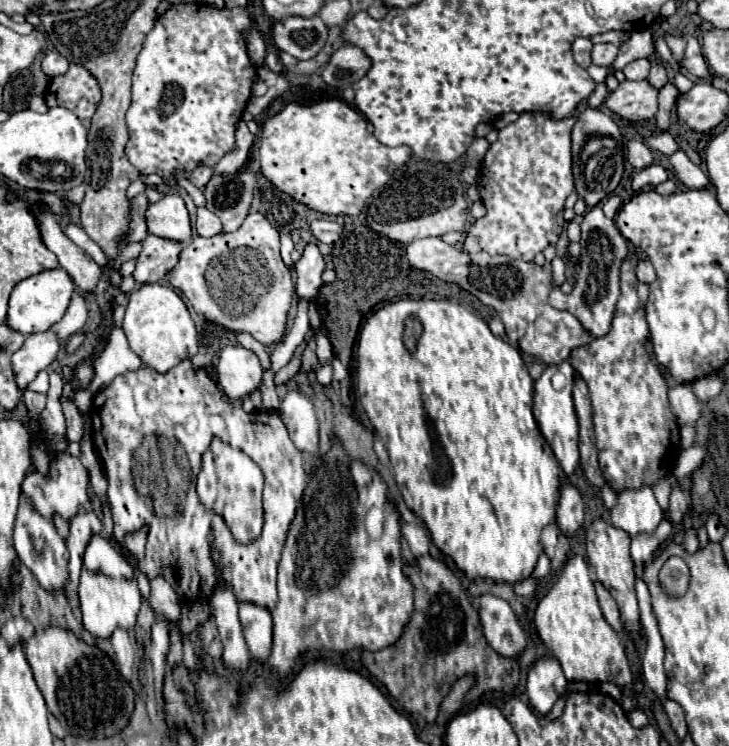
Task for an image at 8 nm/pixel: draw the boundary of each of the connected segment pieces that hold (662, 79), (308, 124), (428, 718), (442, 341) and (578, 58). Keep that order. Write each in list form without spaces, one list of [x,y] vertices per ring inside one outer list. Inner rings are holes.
[[[653,65],[653,67],[651,67],[651,73],[649,73],[649,77],[647,77],[647,81],[649,81],[653,87],[657,87],[657,89],[663,87],[663,85],[669,81],[665,67],[663,67],[663,65]]]
[[[329,99],[315,105],[299,105],[289,103],[281,113],[269,117],[263,123],[261,137],[259,137],[259,159],[261,159],[261,173],[283,193],[291,195],[295,201],[307,205],[313,211],[325,215],[359,215],[369,195],[385,185],[389,177],[409,161],[411,149],[401,147],[387,147],[375,139],[373,133],[367,131],[367,121],[361,113],[349,107],[345,101]]]
[[[431,555],[417,557],[415,565],[405,561],[403,571],[413,583],[413,615],[395,645],[379,651],[361,651],[361,661],[377,681],[385,683],[391,697],[411,715],[413,723],[417,727],[433,723],[451,683],[467,673],[479,677],[477,687],[465,697],[467,703],[477,701],[485,691],[503,689],[507,673],[511,687],[515,687],[519,683],[517,661],[497,655],[489,647],[481,631],[479,613],[473,609],[469,595],[453,571]]]
[[[404,297],[395,303],[389,303],[381,309],[377,309],[363,325],[360,330],[357,346],[357,378],[356,392],[357,396],[365,411],[367,417],[371,421],[371,425],[379,431],[379,435],[383,437],[387,451],[389,451],[389,459],[393,465],[393,473],[395,473],[395,481],[397,487],[407,503],[407,507],[423,519],[423,523],[427,525],[433,543],[445,553],[449,555],[457,567],[467,575],[467,579],[493,579],[493,581],[505,581],[505,583],[517,583],[523,581],[527,577],[531,577],[535,565],[537,565],[537,557],[543,551],[541,545],[541,529],[549,523],[555,523],[555,507],[559,501],[559,463],[551,451],[551,447],[545,443],[533,413],[531,413],[531,405],[533,405],[533,379],[529,377],[529,371],[519,355],[519,351],[509,345],[507,341],[503,341],[501,337],[495,337],[487,323],[472,310],[465,308],[458,302],[451,302],[448,299],[419,299],[413,300],[410,297]],[[413,317],[421,323],[423,331],[421,335],[415,339],[415,347],[409,347],[409,333],[407,333],[407,319]]]
[[[579,37],[572,44],[571,49],[574,60],[579,66],[583,67],[584,69],[587,69],[592,64],[592,48],[593,44],[588,38]]]

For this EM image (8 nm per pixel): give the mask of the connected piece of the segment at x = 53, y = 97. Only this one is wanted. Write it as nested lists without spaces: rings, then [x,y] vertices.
[[[71,65],[65,75],[53,77],[45,95],[45,103],[49,107],[61,105],[73,111],[83,123],[93,117],[99,101],[101,89],[91,73],[81,65]]]

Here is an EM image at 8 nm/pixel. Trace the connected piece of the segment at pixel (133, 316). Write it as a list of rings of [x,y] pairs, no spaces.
[[[161,283],[141,285],[129,295],[129,305],[123,319],[123,331],[127,335],[131,351],[137,353],[147,367],[159,373],[173,369],[183,359],[191,359],[197,353],[199,345],[195,323],[183,299],[171,287],[165,287]]]

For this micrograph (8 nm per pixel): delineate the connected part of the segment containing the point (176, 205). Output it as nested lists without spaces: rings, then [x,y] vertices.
[[[165,195],[161,201],[149,205],[147,213],[147,229],[151,235],[177,241],[177,243],[189,243],[191,241],[191,225],[189,225],[189,213],[185,209],[185,203],[181,195]]]

